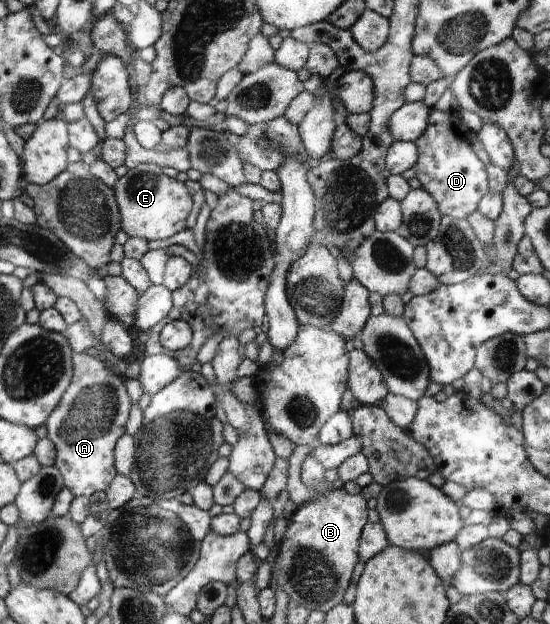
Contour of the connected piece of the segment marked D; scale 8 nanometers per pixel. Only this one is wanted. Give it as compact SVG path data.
M433 109L428 129L414 141L418 158L413 168L422 188L436 198L442 216L466 219L476 212L488 193L493 193L493 185L489 185L489 165L481 163L469 147L469 141L465 139L469 137L469 129L465 129L461 117L453 113L455 111L445 115L445 112Z

